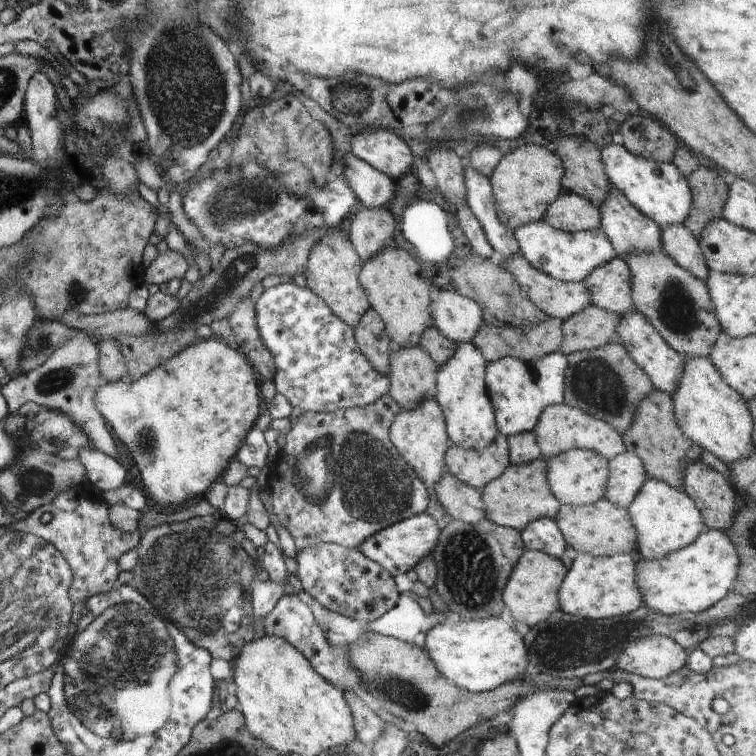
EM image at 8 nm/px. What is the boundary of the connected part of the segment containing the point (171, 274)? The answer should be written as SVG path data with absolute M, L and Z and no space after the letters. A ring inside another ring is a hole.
M169 249L164 254L158 254L158 257L144 269L143 278L146 283L160 285L170 279L182 279L185 276L189 269L186 258L181 253L180 256L168 256L168 252L174 250Z

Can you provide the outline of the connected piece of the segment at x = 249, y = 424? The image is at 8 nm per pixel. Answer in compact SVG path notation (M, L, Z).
M220 337L196 340L179 354L162 361L137 382L102 381L94 399L99 414L132 453L148 497L162 510L180 508L194 498L204 497L210 486L223 478L264 407L261 379L254 366L246 354Z

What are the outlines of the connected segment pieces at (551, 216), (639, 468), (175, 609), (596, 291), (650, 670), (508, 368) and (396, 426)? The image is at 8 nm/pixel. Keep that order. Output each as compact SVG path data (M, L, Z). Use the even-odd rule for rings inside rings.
M567 192L565 195L559 195L545 213L546 222L548 222L554 229L562 231L569 231L576 233L579 231L592 231L601 229L601 210L594 206L586 198L581 198L576 194Z
M625 451L609 461L610 477L604 498L628 509L648 479L642 460Z
M225 516L214 518L190 518L146 529L136 548L138 560L132 570L129 586L135 587L151 604L151 609L166 624L173 623L194 646L206 650L212 659L230 662L236 659L242 648L255 636L251 608L253 585L269 580L269 574L255 552L255 547L245 536L237 522Z
M616 256L613 260L606 262L603 266L598 266L584 281L591 295L591 304L603 310L624 315L631 311L636 311L632 301L632 274L622 256Z
M643 637L624 648L614 669L648 679L664 679L687 665L687 654L670 638Z
M560 351L548 354L534 363L505 357L487 364L486 385L495 409L497 428L502 435L508 438L532 431L548 406L564 403L568 364L568 358Z
M436 400L425 401L415 410L401 410L389 429L390 439L402 459L414 470L429 491L446 472L445 455L450 448L445 419Z

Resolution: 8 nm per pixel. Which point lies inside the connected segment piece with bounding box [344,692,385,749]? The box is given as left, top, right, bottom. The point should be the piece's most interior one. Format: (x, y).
(368, 726)

